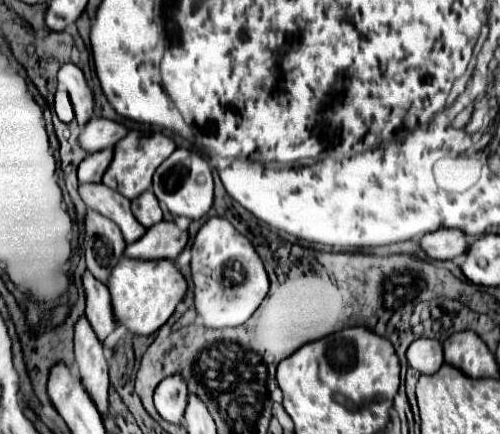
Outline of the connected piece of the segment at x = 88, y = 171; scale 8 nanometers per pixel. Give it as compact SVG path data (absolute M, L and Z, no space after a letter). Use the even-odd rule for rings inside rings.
M103 149L103 153L87 155L79 165L79 183L101 183L105 169L113 159L113 149Z

